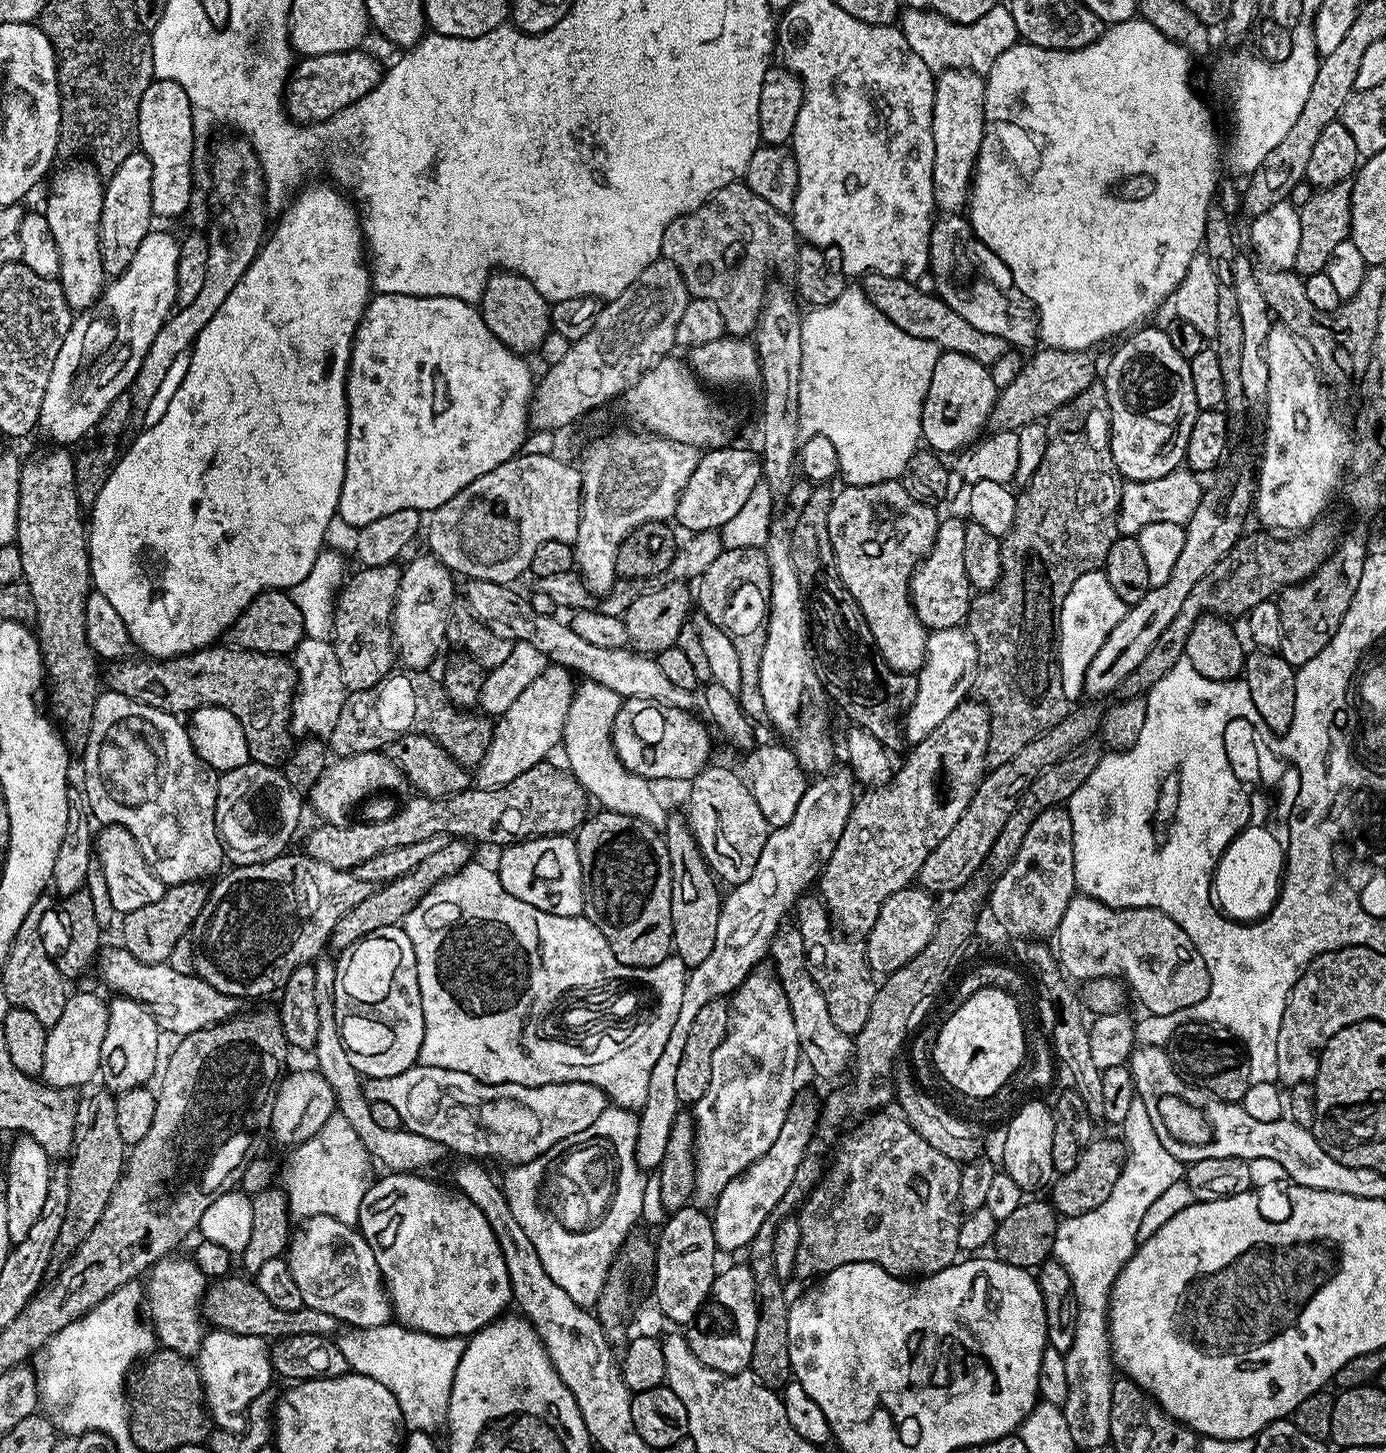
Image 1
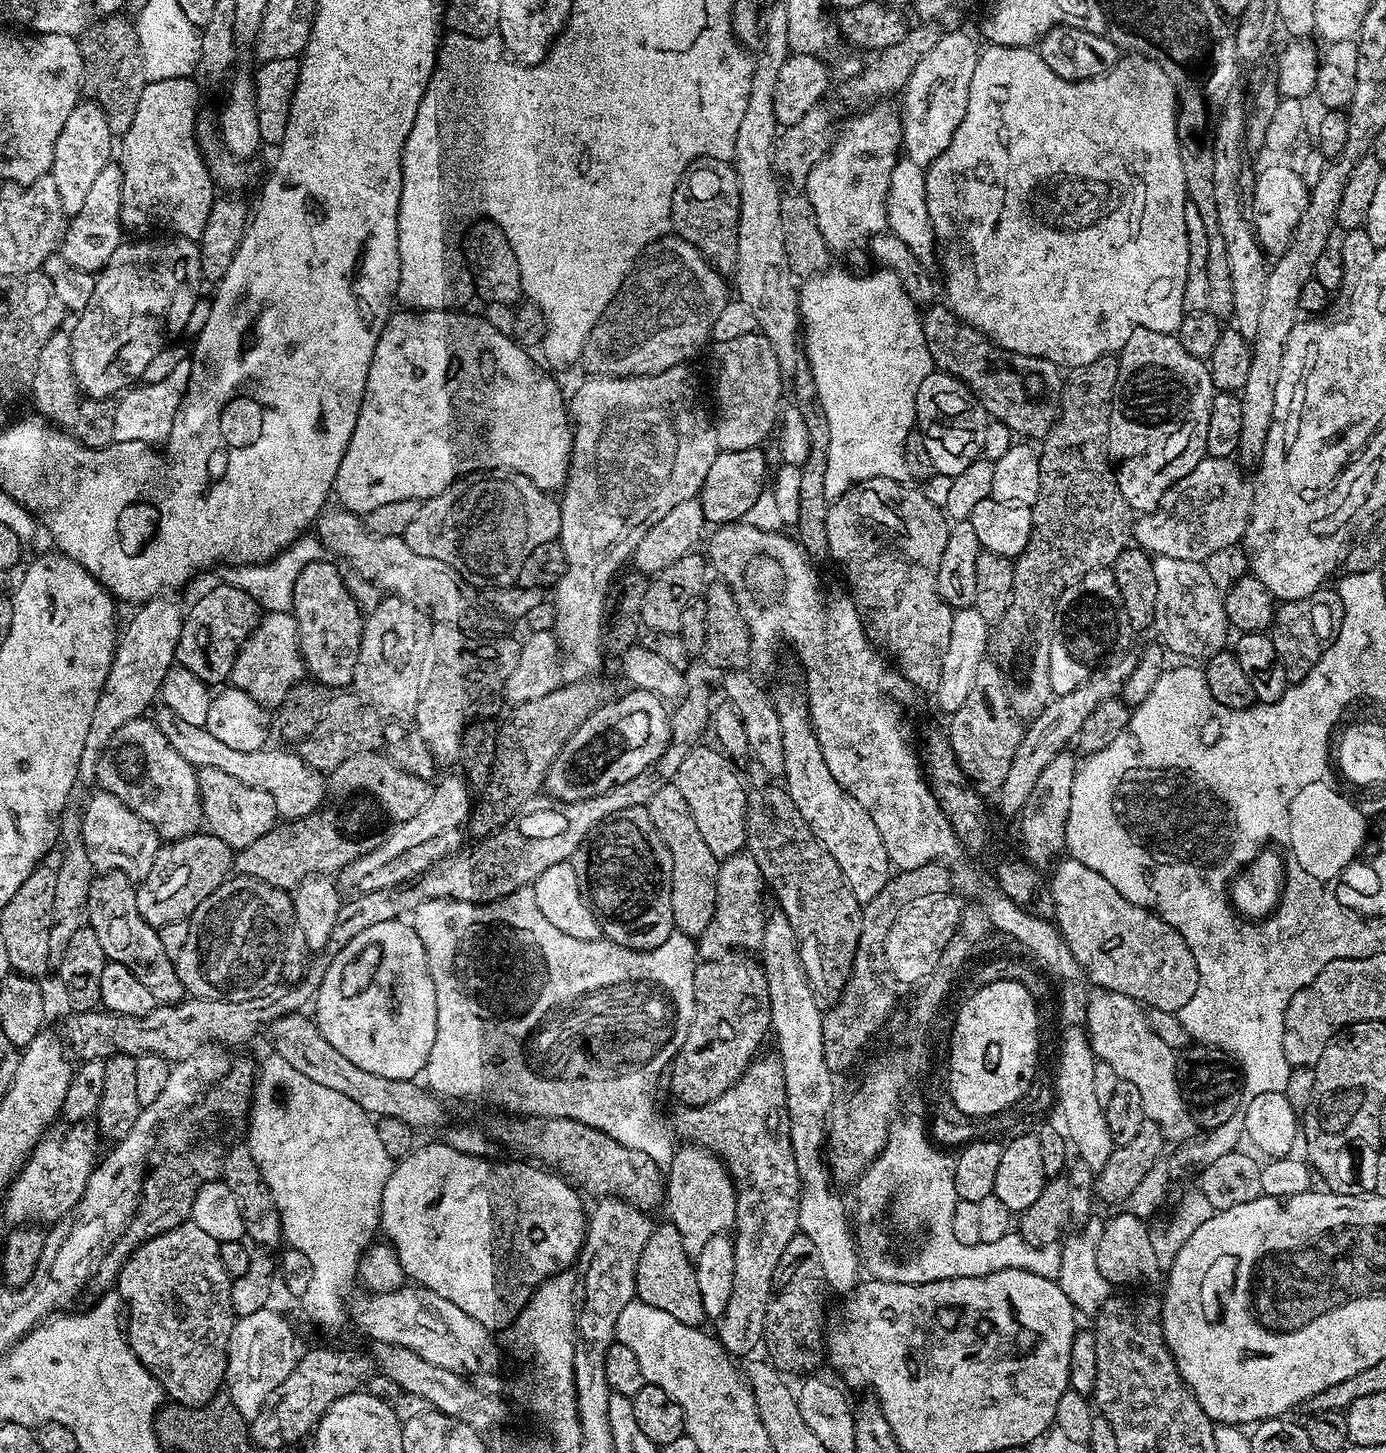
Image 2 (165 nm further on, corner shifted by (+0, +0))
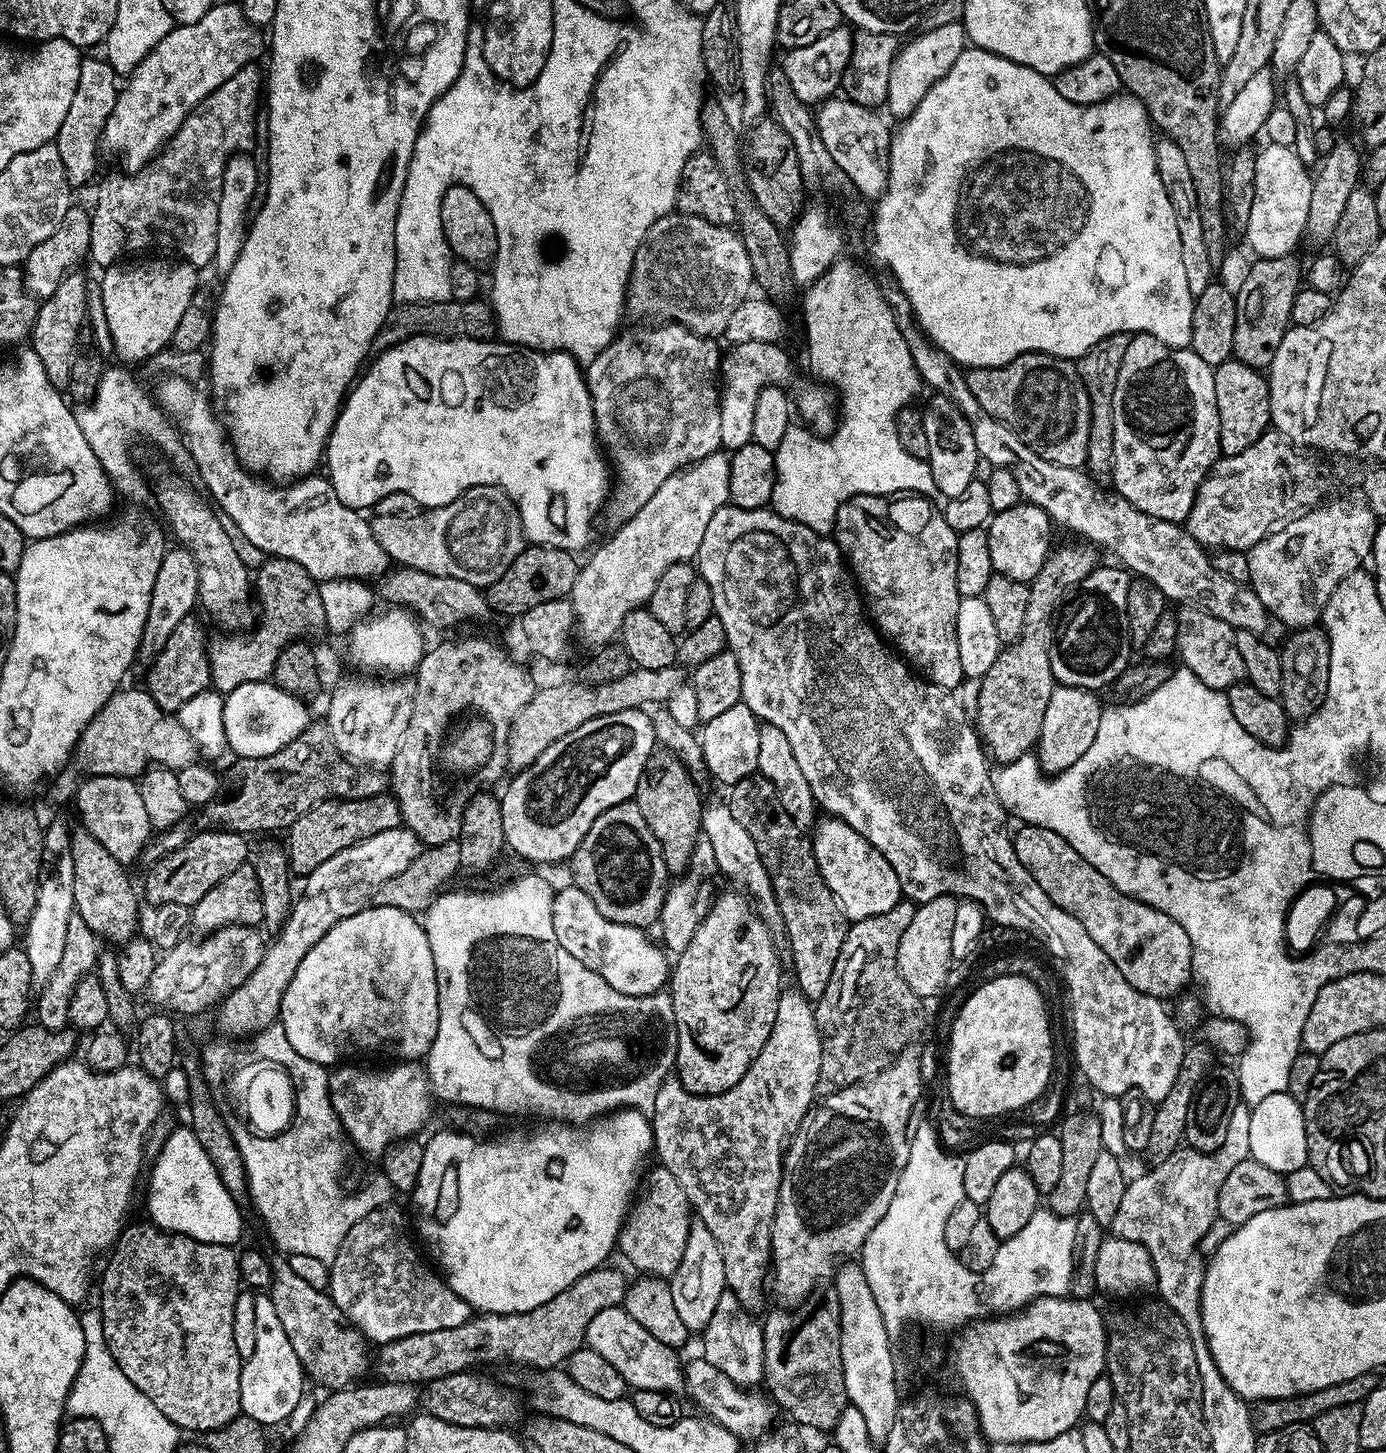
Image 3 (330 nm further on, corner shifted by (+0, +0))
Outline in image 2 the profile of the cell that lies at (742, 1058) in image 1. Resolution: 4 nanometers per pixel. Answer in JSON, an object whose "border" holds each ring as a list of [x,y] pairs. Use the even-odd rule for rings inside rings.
{"border":[[[699,1146],[680,1147],[671,1157],[668,1176],[666,1172],[666,1209],[672,1215],[670,1223],[682,1234],[689,1257],[694,1258],[710,1238],[727,1233],[735,1225],[736,1186],[721,1157]]]}

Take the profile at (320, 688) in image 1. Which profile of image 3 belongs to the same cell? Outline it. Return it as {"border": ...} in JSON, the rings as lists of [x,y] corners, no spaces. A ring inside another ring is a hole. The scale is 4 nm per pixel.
{"border":[[[170,472],[161,474],[156,488],[154,484],[154,500],[156,496],[156,504],[161,512],[159,515],[166,524],[168,519],[167,527],[170,532],[172,527],[173,534],[180,539],[177,541],[188,549],[198,566],[199,607],[204,607],[224,630],[244,630],[240,629],[244,627],[247,629],[254,620],[253,605],[252,608],[248,605],[248,596],[250,600],[250,593],[254,588],[250,569],[240,562],[238,551],[234,550],[229,535],[222,530],[216,517],[217,509],[197,492],[182,477]]]}

